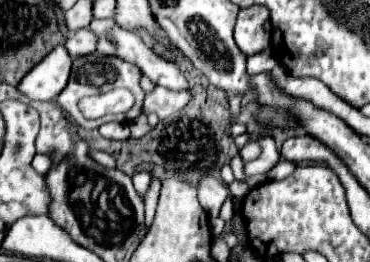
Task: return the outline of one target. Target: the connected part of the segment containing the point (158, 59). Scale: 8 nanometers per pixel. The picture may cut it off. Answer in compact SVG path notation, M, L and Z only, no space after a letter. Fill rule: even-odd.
M94 18L94 20L90 22L88 30L92 30L94 36L96 36L96 40L98 40L98 44L96 44L96 52L98 52L98 54L102 54L102 56L118 56L118 58L122 58L122 60L126 60L126 62L136 64L136 66L142 70L142 74L148 76L148 78L150 78L154 84L158 84L158 86L166 86L166 88L172 88L172 90L188 90L188 82L186 82L186 78L182 76L182 72L178 70L178 66L176 66L174 62L168 62L168 60L164 60L162 56L156 56L156 54L148 48L148 44L142 42L142 38L140 38L138 34L120 28L114 18L106 18L106 20Z

